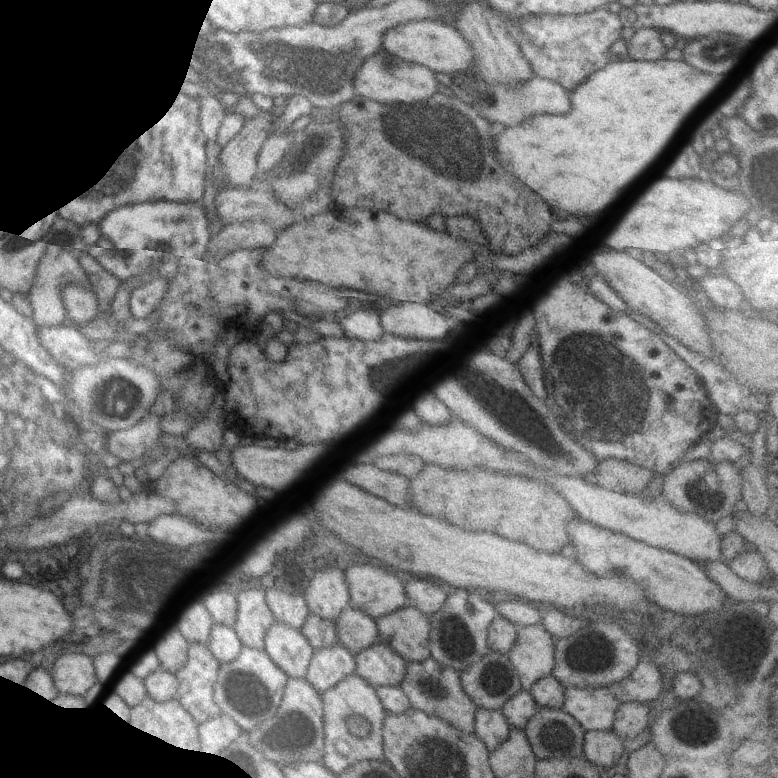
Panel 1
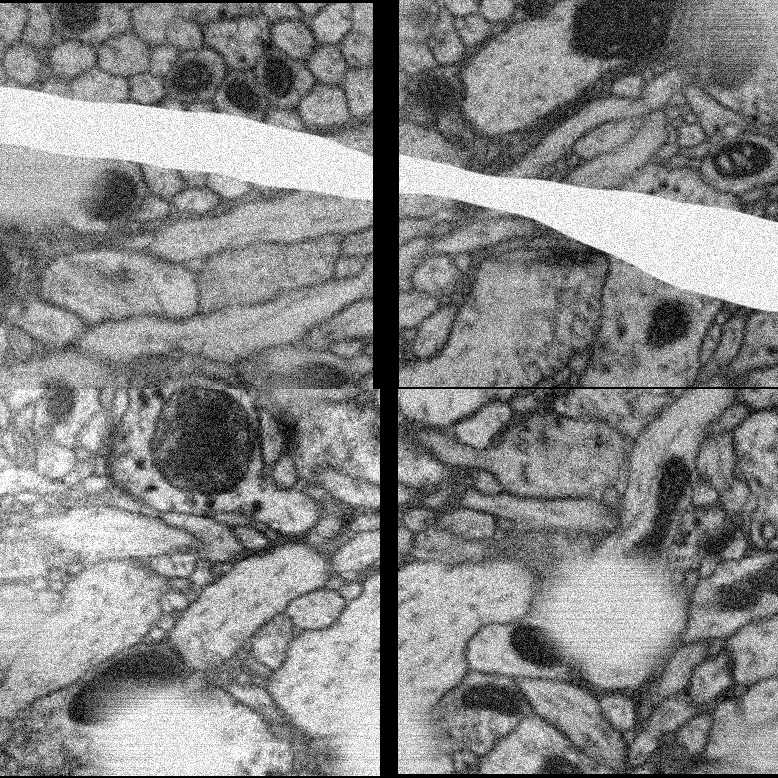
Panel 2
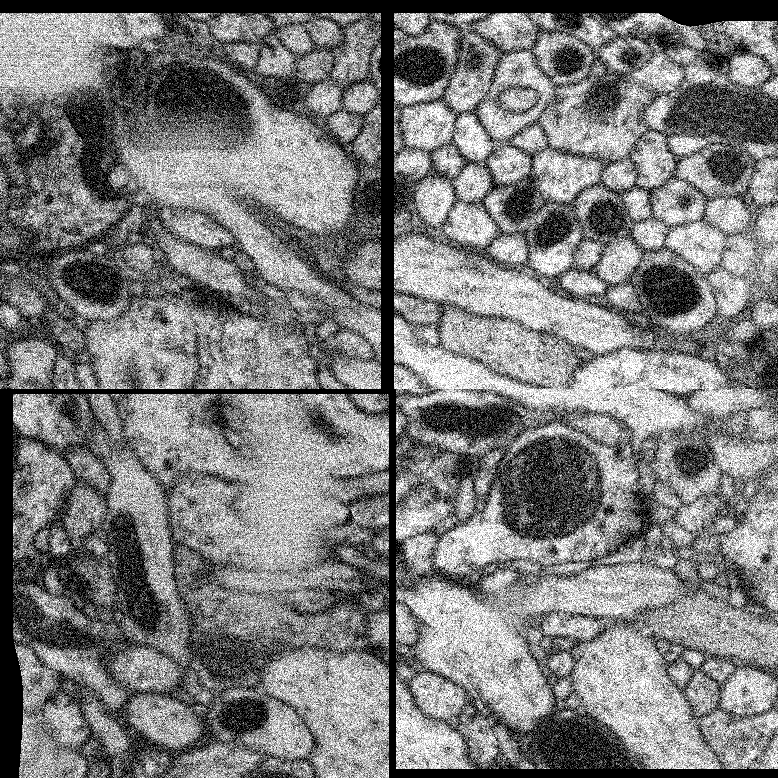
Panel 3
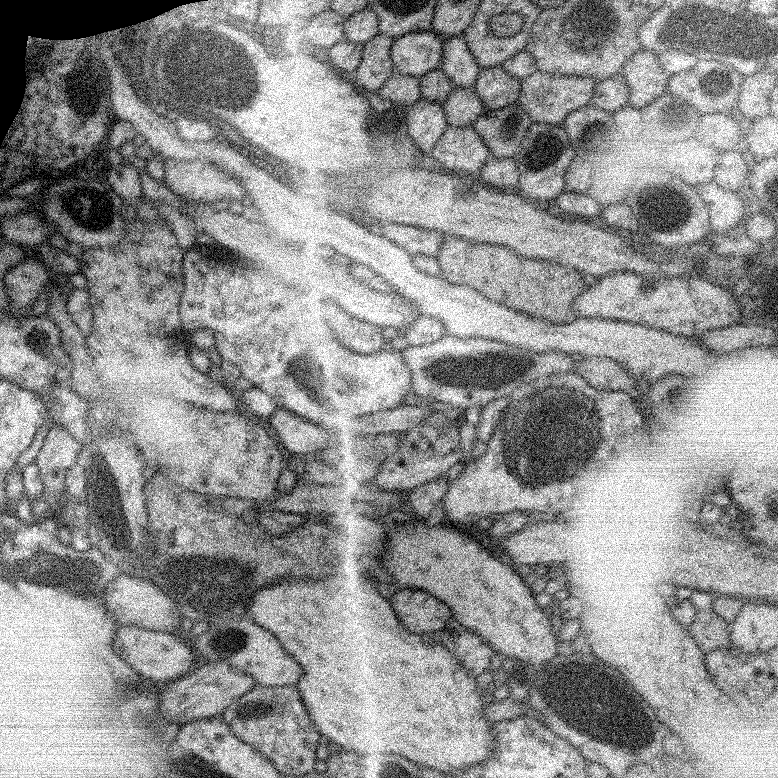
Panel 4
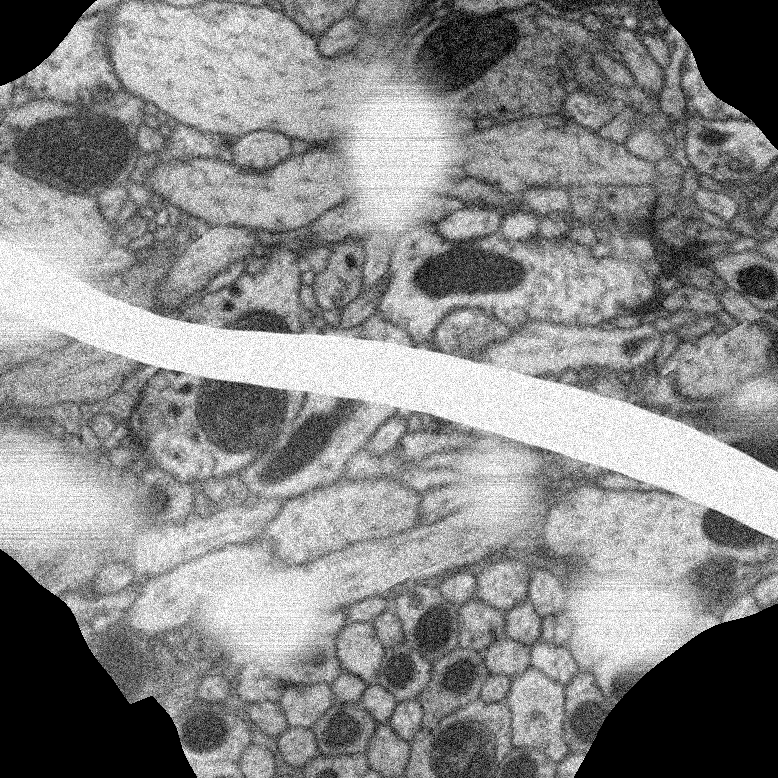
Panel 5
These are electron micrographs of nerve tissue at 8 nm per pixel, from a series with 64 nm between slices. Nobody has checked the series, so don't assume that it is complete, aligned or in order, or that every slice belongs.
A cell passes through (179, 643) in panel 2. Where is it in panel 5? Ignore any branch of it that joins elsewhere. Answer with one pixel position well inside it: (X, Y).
(293, 192)

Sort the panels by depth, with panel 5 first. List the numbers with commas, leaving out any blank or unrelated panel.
5, 1, 4, 3, 2

